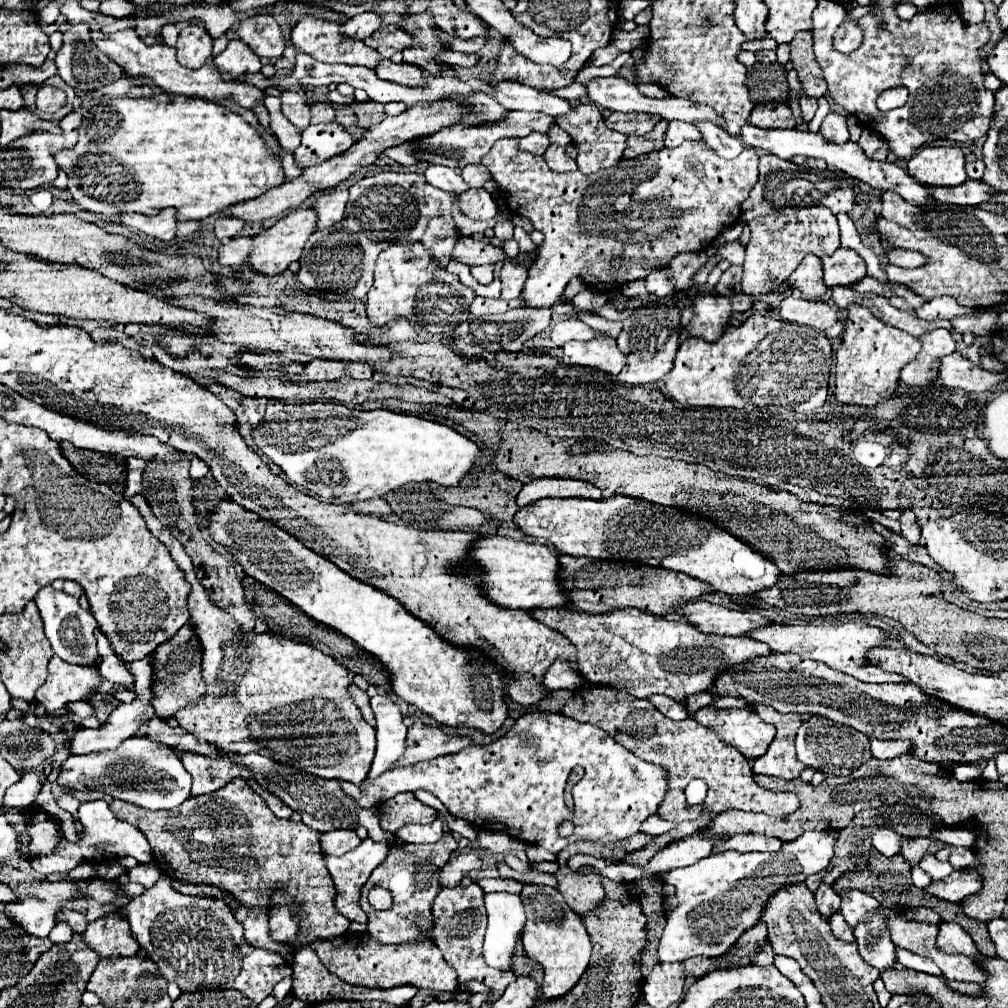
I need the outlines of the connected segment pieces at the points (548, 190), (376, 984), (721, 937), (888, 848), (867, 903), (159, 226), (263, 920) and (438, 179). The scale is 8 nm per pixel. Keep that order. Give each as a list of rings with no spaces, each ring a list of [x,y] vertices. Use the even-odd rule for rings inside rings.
[[[518,138],[498,140],[482,158],[482,164],[498,182],[508,208],[528,218],[534,228],[544,234],[544,242],[538,246],[538,258],[534,266],[530,266],[528,280],[520,294],[528,306],[542,308],[558,302],[570,278],[578,276],[592,288],[618,288],[630,280],[646,278],[650,268],[664,266],[676,254],[706,250],[714,238],[740,218],[740,206],[758,180],[758,154],[754,148],[744,148],[736,160],[726,160],[710,150],[704,140],[688,140],[674,150],[662,148],[642,154],[640,158],[622,160],[612,170],[600,170],[592,176],[580,174],[578,170],[564,174],[550,170],[542,156],[522,152]],[[614,256],[628,258],[628,266],[612,270],[608,260]]]
[[[344,934],[332,940],[316,940],[310,944],[322,964],[340,980],[366,988],[394,988],[412,984],[418,988],[450,992],[458,988],[456,972],[444,962],[440,950],[430,942],[410,942],[404,946],[384,946],[368,934]]]
[[[836,830],[806,832],[786,842],[778,852],[724,852],[700,862],[670,870],[664,882],[674,884],[678,908],[668,914],[668,924],[658,944],[660,962],[676,962],[686,956],[724,956],[734,942],[750,930],[764,914],[766,902],[778,890],[802,884],[808,876],[824,870],[832,858]]]
[[[876,826],[872,830],[872,846],[884,854],[884,856],[894,856],[900,852],[900,838],[902,834],[898,834],[896,830],[892,828],[882,828],[882,826]]]
[[[848,890],[842,894],[842,904],[840,904],[840,912],[844,914],[846,922],[854,928],[856,922],[860,922],[860,918],[868,912],[880,908],[878,900],[874,900],[872,896],[860,892],[860,890]]]
[[[164,208],[154,216],[122,214],[120,222],[132,232],[142,232],[156,240],[172,240],[176,236],[176,208]]]
[[[236,902],[236,918],[244,926],[244,936],[246,936],[246,940],[250,944],[270,948],[270,950],[282,954],[286,958],[286,962],[292,960],[292,952],[284,944],[278,944],[278,942],[270,940],[270,934],[268,934],[268,910],[248,910],[248,908],[244,908],[242,904]]]
[[[428,166],[424,172],[426,180],[442,190],[448,192],[464,192],[468,190],[466,182],[460,178],[460,168],[448,168],[448,166]]]

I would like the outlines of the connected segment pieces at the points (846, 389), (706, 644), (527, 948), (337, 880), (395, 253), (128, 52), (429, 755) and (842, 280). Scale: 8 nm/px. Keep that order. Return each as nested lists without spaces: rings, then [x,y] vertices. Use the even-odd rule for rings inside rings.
[[[848,306],[842,346],[836,352],[836,398],[844,404],[862,406],[874,406],[876,402],[890,398],[898,386],[902,366],[914,360],[918,352],[920,340],[916,336],[882,322],[866,306]]]
[[[550,608],[530,610],[530,616],[562,632],[576,646],[582,678],[592,684],[614,684],[628,688],[628,692],[636,698],[664,694],[682,702],[688,694],[710,690],[720,674],[732,666],[772,654],[764,642],[754,638],[704,634],[692,624],[666,620],[640,610],[586,614],[572,608]]]
[[[524,884],[520,892],[524,910],[526,910],[526,926],[522,934],[524,952],[542,964],[544,968],[544,984],[542,994],[544,998],[558,998],[566,994],[582,976],[590,960],[590,940],[586,926],[578,914],[570,910],[564,902],[562,894],[550,886],[538,884]]]
[[[366,838],[366,840],[362,840],[362,844],[356,850],[352,850],[352,852],[340,856],[340,858],[326,856],[326,866],[328,866],[328,872],[330,872],[330,876],[334,880],[334,886],[336,886],[336,902],[334,902],[336,910],[342,916],[346,916],[348,920],[362,922],[362,924],[368,920],[364,910],[360,908],[360,890],[362,890],[364,882],[368,880],[368,876],[372,874],[372,870],[376,866],[380,866],[380,862],[386,860],[388,852],[390,852],[390,844],[378,844],[372,838]]]
[[[394,242],[380,252],[374,284],[368,292],[366,312],[374,326],[384,326],[392,320],[408,320],[412,324],[460,324],[470,316],[470,304],[476,298],[474,290],[464,286],[460,278],[446,268],[440,268],[436,258],[428,254],[422,242]]]
[[[92,30],[90,32],[94,46],[106,54],[112,62],[116,62],[126,74],[130,76],[138,76],[144,74],[148,78],[154,80],[156,86],[160,86],[164,92],[168,94],[190,94],[190,96],[202,96],[206,100],[216,100],[216,98],[226,98],[232,96],[236,98],[236,102],[242,108],[252,110],[252,106],[256,104],[256,100],[262,100],[262,90],[250,84],[242,84],[242,82],[232,82],[232,80],[224,80],[220,78],[216,72],[210,72],[206,66],[198,68],[198,70],[190,70],[186,66],[182,66],[176,60],[176,48],[172,46],[162,46],[162,44],[146,44],[138,38],[138,34],[134,30],[124,30],[124,32],[116,32],[116,34],[104,34],[100,30]]]
[[[414,722],[408,728],[406,750],[396,762],[396,766],[412,766],[412,764],[426,762],[442,754],[452,754],[452,752],[458,752],[470,746],[470,742],[472,742],[472,736],[444,734],[440,726],[428,726],[422,722]]]
[[[838,248],[832,256],[822,256],[822,266],[828,288],[856,284],[866,278],[866,262],[854,250]]]

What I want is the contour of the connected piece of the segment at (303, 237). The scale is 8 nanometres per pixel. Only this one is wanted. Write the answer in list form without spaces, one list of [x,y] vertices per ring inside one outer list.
[[[298,208],[298,210],[290,212],[286,218],[280,218],[274,226],[270,226],[266,232],[260,232],[254,238],[254,248],[250,252],[248,264],[256,272],[262,272],[268,276],[280,274],[282,270],[286,270],[290,266],[290,262],[300,260],[304,244],[312,232],[316,232],[316,212],[312,208]]]

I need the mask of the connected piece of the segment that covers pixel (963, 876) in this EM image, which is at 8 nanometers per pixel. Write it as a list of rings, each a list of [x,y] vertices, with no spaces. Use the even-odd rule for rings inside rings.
[[[962,868],[962,870],[954,870],[944,880],[932,882],[924,890],[948,902],[962,902],[964,898],[978,894],[982,890],[982,876],[974,868]]]

